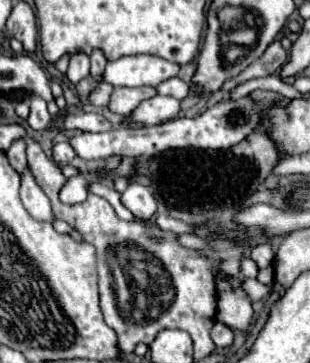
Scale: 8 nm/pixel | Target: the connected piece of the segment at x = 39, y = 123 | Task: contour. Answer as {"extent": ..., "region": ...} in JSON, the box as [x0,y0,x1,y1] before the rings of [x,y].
{"extent":[28,97,52,131],"region":[[[32,97],[30,101],[30,117],[28,117],[28,125],[34,131],[44,131],[48,129],[52,123],[52,117],[48,113],[48,103],[40,97]]]}

